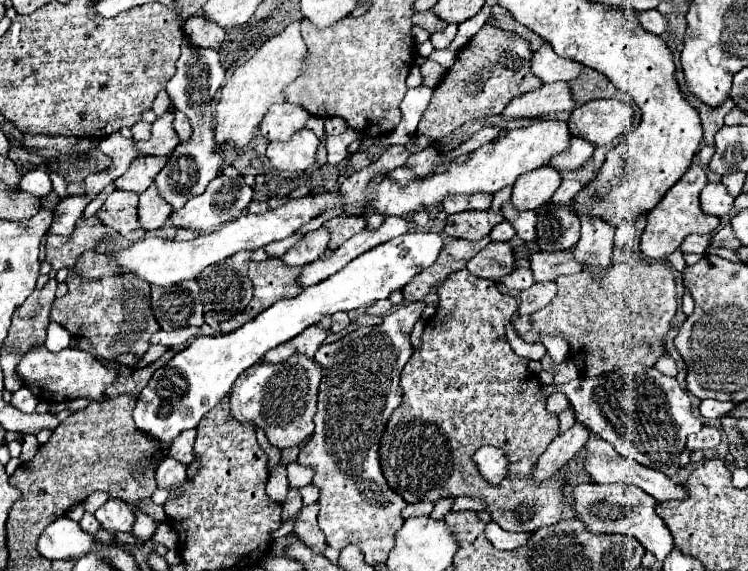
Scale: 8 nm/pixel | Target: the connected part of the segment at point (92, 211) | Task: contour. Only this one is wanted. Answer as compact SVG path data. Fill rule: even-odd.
M114 183L109 184L106 188L100 192L99 195L95 199L93 199L85 208L83 212L83 216L85 218L89 218L97 213L97 211L101 208L104 200L106 200L108 194L115 190Z

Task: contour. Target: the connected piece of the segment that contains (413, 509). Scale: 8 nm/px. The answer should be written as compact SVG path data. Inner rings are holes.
M408 504L402 510L402 516L406 520L406 516L430 516L430 512L432 512L430 504Z

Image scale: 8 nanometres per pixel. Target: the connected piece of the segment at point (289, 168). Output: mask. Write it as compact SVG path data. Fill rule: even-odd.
M302 128L288 142L270 142L266 156L270 164L280 172L296 172L300 176L310 176L318 170L314 166L318 146L320 138L308 128Z

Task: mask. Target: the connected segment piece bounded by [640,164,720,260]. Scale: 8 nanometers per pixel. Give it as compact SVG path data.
M692 164L686 174L662 196L662 200L650 210L646 228L640 238L640 250L648 258L656 260L666 260L688 234L708 234L720 226L720 218L716 216L706 216L700 210L700 202L696 198L696 176L706 176L706 168L700 164Z

